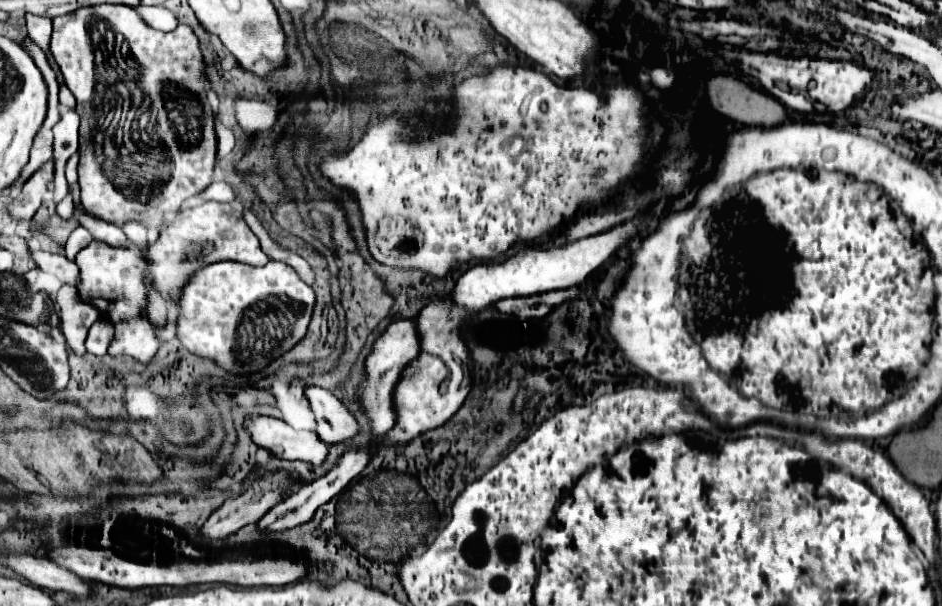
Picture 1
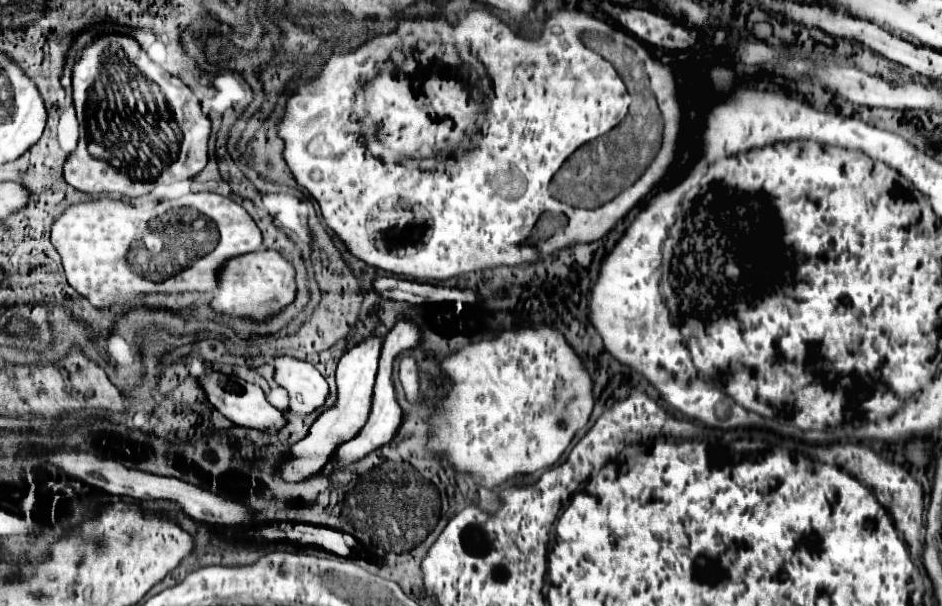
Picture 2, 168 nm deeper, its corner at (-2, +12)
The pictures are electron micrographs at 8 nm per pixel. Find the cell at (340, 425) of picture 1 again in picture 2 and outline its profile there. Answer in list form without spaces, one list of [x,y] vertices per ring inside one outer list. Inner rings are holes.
[[[275,356],[275,382],[289,394],[289,410],[309,414],[319,408],[327,398],[327,382],[305,360],[293,356]]]

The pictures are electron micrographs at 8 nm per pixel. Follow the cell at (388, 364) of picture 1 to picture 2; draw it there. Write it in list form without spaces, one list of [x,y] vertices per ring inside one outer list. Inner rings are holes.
[[[371,336],[343,354],[343,358],[339,360],[339,366],[337,366],[337,374],[335,374],[337,402],[315,420],[309,434],[301,442],[291,446],[291,450],[287,454],[283,454],[283,464],[277,470],[283,480],[301,482],[301,480],[309,478],[311,474],[319,472],[325,466],[327,458],[333,454],[333,450],[341,442],[355,438],[355,434],[363,428],[363,424],[367,422],[367,414],[369,414],[369,406],[371,406],[371,398],[373,398],[373,382],[375,382],[375,374],[377,374],[381,342],[383,342],[383,338]]]

